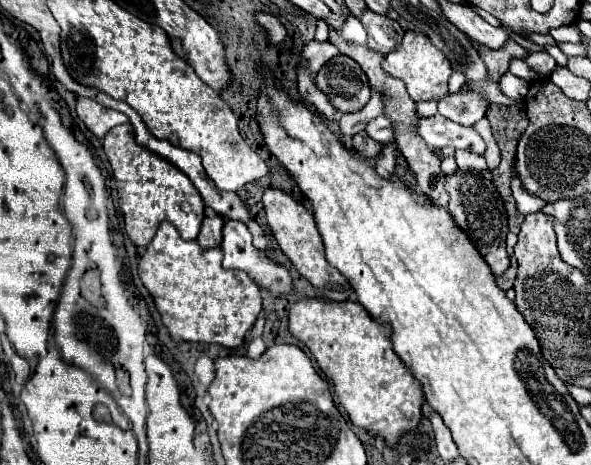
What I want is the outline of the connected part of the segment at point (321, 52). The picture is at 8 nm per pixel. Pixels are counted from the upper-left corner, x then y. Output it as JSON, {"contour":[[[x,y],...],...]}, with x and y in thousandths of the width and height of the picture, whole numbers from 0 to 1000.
{"contour":[[[525,88],[525,92],[511,105],[511,114],[508,114],[508,127],[501,131],[501,148],[508,148],[511,135],[521,135],[525,157],[538,157],[541,144],[545,144],[555,127],[562,127],[565,118],[572,118],[572,101],[565,101],[558,88],[548,88],[548,92],[541,92],[541,88]]]}

